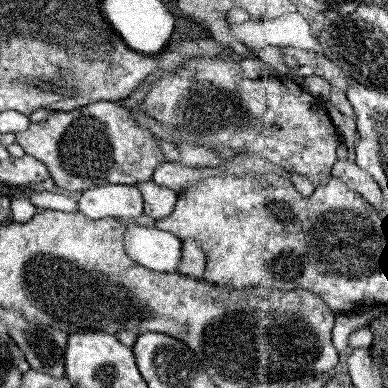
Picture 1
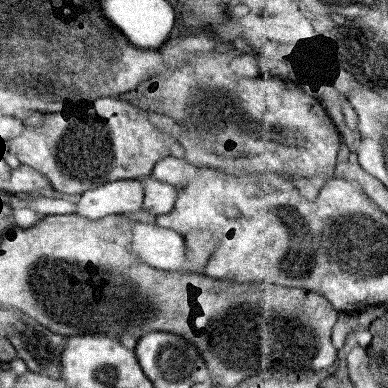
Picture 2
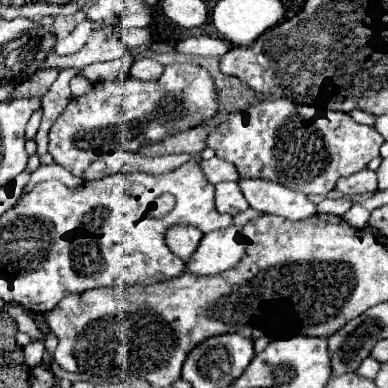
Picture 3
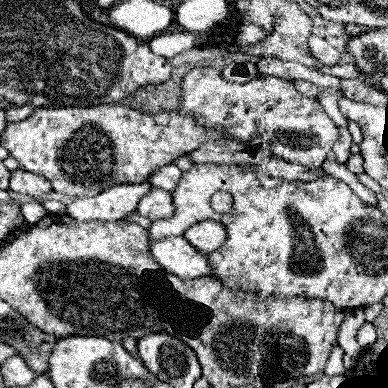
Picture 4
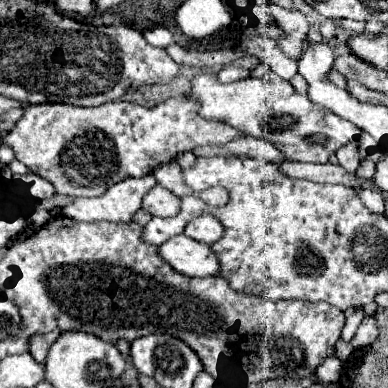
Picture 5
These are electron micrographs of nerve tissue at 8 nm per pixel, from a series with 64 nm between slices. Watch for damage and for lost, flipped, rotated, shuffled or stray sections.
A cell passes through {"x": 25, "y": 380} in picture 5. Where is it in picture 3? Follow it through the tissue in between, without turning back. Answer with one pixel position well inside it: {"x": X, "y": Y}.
{"x": 368, "y": 369}

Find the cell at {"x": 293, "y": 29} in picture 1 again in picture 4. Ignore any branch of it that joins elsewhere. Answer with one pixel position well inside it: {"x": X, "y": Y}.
{"x": 326, "y": 56}

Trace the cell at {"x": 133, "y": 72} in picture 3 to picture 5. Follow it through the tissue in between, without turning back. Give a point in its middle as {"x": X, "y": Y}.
{"x": 230, "y": 74}

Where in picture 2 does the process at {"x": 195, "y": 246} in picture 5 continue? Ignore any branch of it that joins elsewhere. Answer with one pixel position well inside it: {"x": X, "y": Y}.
{"x": 162, "y": 248}

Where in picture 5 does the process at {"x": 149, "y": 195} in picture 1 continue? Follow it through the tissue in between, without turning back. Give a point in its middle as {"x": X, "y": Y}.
{"x": 159, "y": 202}

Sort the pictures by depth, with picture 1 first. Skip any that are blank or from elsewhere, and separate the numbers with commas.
1, 2, 3, 4, 5

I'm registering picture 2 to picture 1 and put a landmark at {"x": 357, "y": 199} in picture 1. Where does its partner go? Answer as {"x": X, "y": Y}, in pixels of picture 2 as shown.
{"x": 364, "y": 200}

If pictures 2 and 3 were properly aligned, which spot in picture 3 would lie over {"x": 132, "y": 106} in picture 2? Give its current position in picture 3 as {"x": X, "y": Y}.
{"x": 255, "y": 106}

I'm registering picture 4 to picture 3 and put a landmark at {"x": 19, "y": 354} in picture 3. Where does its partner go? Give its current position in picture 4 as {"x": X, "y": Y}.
{"x": 370, "y": 354}

